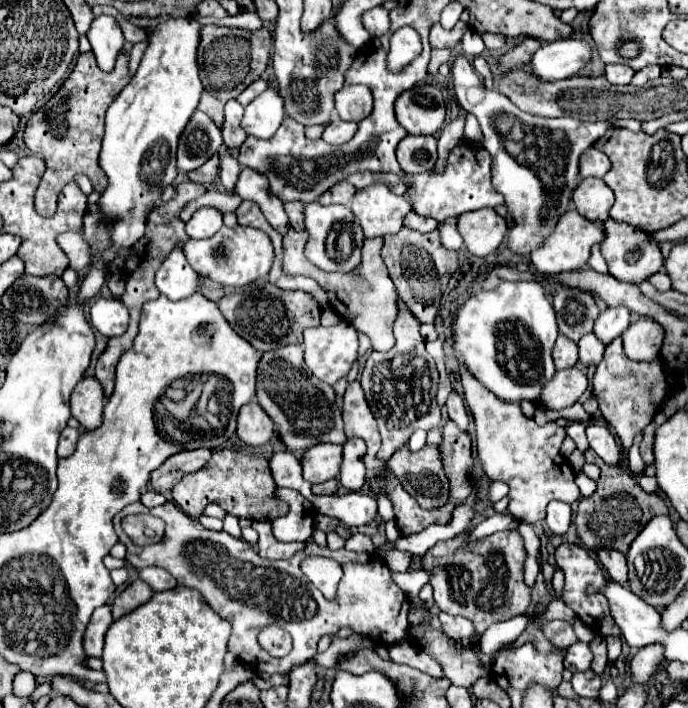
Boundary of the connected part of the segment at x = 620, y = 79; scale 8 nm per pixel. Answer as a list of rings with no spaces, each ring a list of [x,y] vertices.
[[[622,64],[606,66],[606,80],[610,84],[630,84],[632,76],[634,76],[634,70],[630,66],[622,66]]]

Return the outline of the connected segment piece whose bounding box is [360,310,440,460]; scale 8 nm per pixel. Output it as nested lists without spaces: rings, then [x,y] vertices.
[[[400,310],[394,322],[394,336],[394,348],[388,352],[372,352],[360,378],[368,406],[382,436],[380,460],[388,460],[400,446],[404,446],[414,430],[430,430],[440,424],[440,406],[436,404],[436,364],[426,354],[424,338],[420,336],[420,324],[408,310]]]

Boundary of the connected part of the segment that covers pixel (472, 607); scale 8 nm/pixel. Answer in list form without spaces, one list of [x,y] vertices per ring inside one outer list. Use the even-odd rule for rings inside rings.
[[[470,530],[448,542],[432,546],[422,558],[422,566],[432,572],[430,584],[434,588],[438,608],[472,620],[476,634],[480,636],[494,622],[526,614],[528,606],[532,604],[532,592],[522,576],[526,554],[518,530],[496,532],[474,542],[470,542],[468,536]]]

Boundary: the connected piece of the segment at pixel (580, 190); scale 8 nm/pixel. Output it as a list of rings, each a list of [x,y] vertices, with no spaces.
[[[584,178],[576,190],[572,192],[572,202],[576,206],[576,210],[592,220],[592,222],[606,222],[608,220],[608,212],[612,208],[614,202],[614,194],[608,188],[608,184],[600,178]]]

